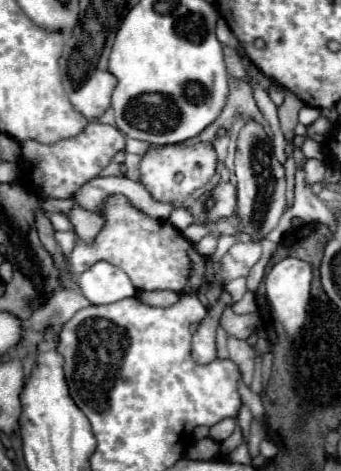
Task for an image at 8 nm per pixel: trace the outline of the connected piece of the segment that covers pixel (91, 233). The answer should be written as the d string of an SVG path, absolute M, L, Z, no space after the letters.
M74 205L70 209L68 219L72 221L72 225L74 225L76 233L80 235L80 239L84 239L84 241L92 241L96 237L96 233L100 231L102 223L104 223L102 217L96 217L94 213L82 209L80 205Z

